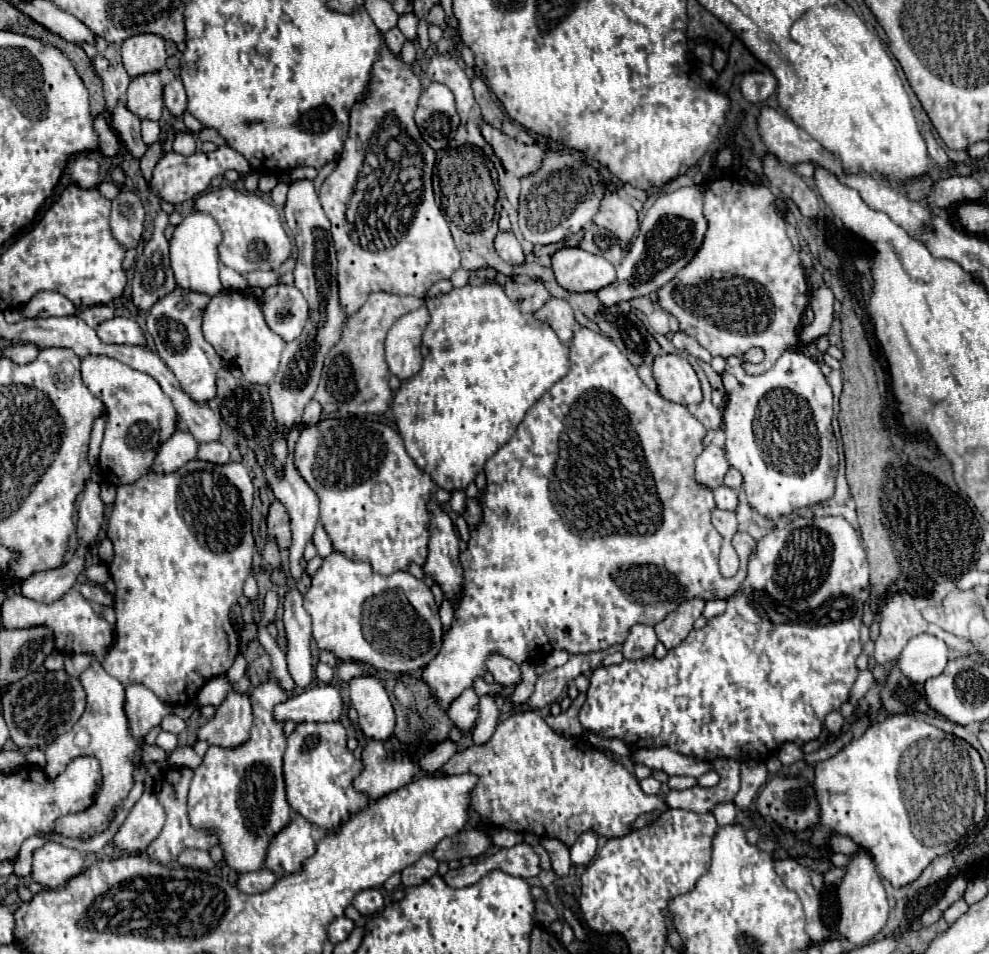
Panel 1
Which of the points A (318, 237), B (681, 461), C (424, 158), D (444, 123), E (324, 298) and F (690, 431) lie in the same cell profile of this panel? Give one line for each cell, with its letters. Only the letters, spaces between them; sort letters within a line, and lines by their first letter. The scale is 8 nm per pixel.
A E
B F
C
D

